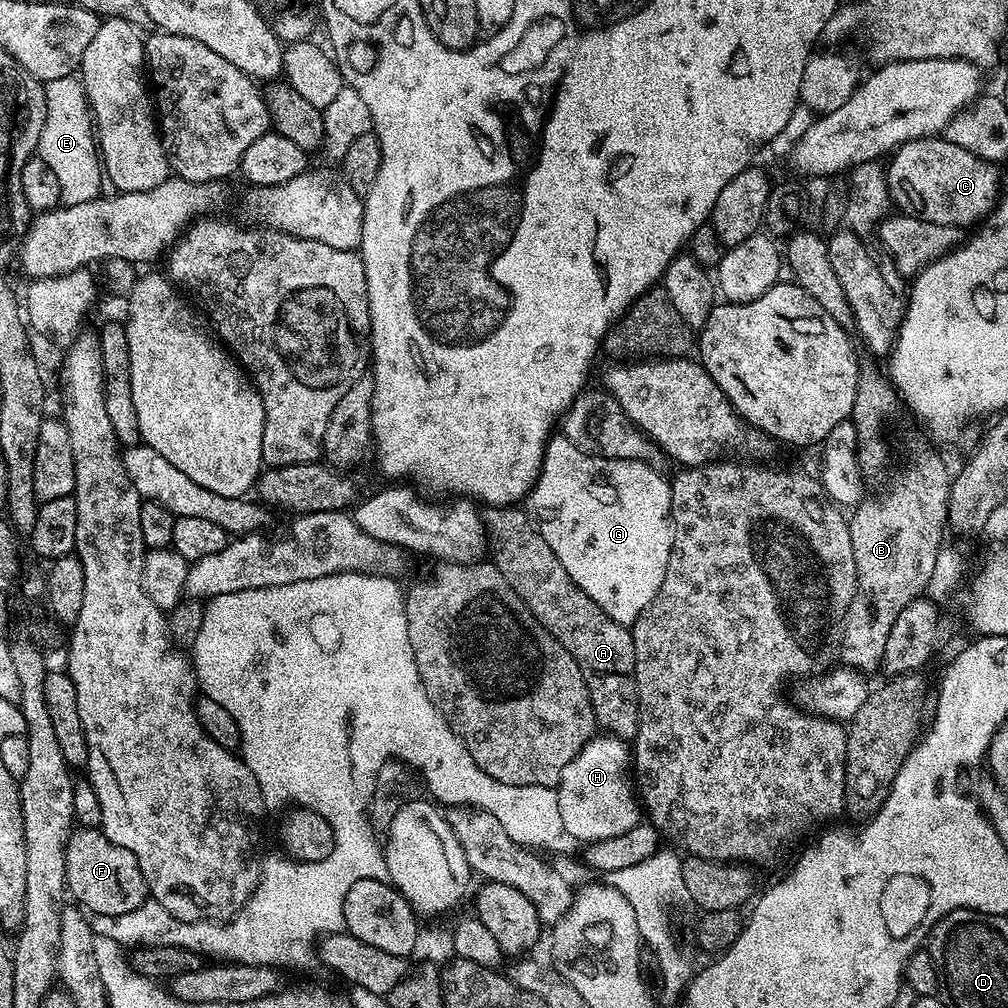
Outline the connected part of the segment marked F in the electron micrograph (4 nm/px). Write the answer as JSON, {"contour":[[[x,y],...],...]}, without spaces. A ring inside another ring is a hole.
{"contour":[[[77,827],[68,838],[64,849],[65,887],[81,903],[83,909],[88,908],[97,917],[121,916],[130,910],[137,909],[147,900],[149,891],[137,859],[130,850],[124,850],[114,842],[110,842],[101,829],[95,827]]]}

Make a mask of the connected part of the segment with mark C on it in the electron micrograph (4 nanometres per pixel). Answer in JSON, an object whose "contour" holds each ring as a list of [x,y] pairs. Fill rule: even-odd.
{"contour":[[[943,138],[912,140],[896,149],[894,155],[886,164],[886,179],[888,194],[893,205],[896,204],[905,216],[917,216],[926,222],[938,222],[946,226],[963,229],[964,224],[975,225],[983,221],[988,213],[996,207],[996,201],[1002,191],[1000,172],[991,160],[975,156],[973,152],[962,150],[954,142]]]}

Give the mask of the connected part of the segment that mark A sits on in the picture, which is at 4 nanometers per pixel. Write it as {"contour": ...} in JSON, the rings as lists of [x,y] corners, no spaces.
{"contour":[[[488,506],[480,512],[491,563],[496,565],[502,578],[506,578],[514,594],[522,598],[530,614],[534,614],[541,626],[572,653],[587,684],[594,682],[598,674],[604,674],[604,678],[612,676],[614,682],[616,672],[636,674],[636,655],[631,631],[623,624],[615,624],[577,584],[572,583],[562,562],[558,562],[554,550],[550,550],[541,529],[533,523],[529,513],[521,508]]]}

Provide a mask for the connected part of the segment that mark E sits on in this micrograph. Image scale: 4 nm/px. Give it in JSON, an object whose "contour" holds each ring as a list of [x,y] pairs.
{"contour":[[[75,75],[66,78],[54,78],[44,84],[44,97],[46,98],[46,122],[42,126],[40,143],[38,145],[38,156],[50,166],[54,172],[54,178],[58,178],[60,194],[66,194],[68,199],[63,202],[65,205],[86,202],[84,196],[72,196],[72,192],[88,192],[91,200],[101,195],[100,180],[96,175],[101,175],[102,164],[98,159],[98,141],[94,135],[94,121],[88,107],[88,96],[84,93],[83,83]]]}

